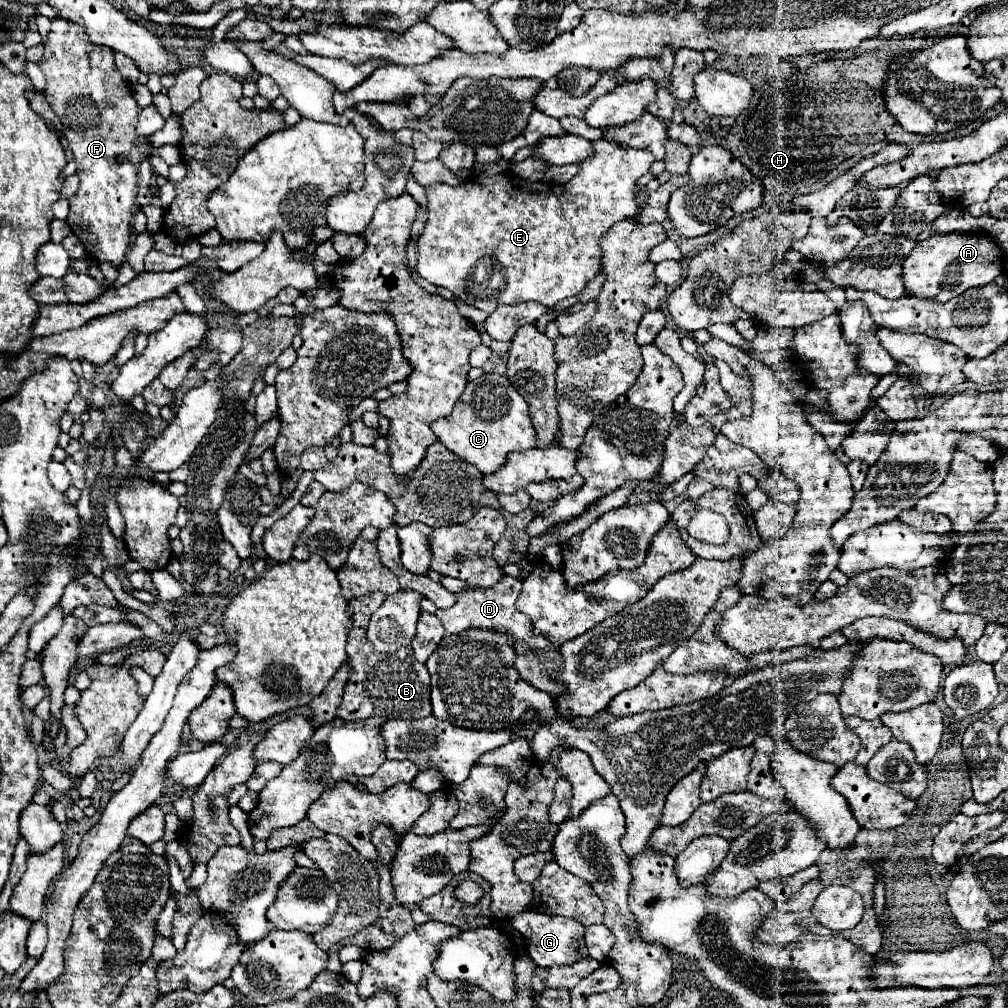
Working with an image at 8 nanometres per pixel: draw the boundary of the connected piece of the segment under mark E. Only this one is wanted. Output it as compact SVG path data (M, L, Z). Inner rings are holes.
M605 138L593 140L591 144L593 154L581 162L579 174L561 186L529 182L505 172L497 176L477 174L457 188L447 184L427 186L429 218L419 238L417 272L431 284L451 290L465 304L487 314L499 304L515 306L535 300L543 306L555 306L569 296L577 296L577 292L601 272L601 238L613 224L637 212L633 194L635 180L647 174L655 160L649 150L621 148Z

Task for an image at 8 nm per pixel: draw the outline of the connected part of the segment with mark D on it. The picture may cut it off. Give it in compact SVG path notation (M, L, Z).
M505 574L493 588L475 588L459 592L457 602L451 608L439 608L435 616L441 620L447 634L461 634L465 630L491 630L497 634L511 636L515 648L515 670L519 672L519 676L531 686L547 692L551 698L559 698L565 694L565 684L559 678L559 670L563 664L559 646L555 646L549 636L537 634L529 616L513 608L513 602L517 600L521 590L522 582L519 578Z

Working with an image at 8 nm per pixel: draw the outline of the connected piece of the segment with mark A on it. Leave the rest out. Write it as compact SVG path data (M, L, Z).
M951 232L935 234L915 246L903 262L903 280L909 294L919 298L937 298L947 302L971 286L993 282L1003 272L1005 254L987 232Z

